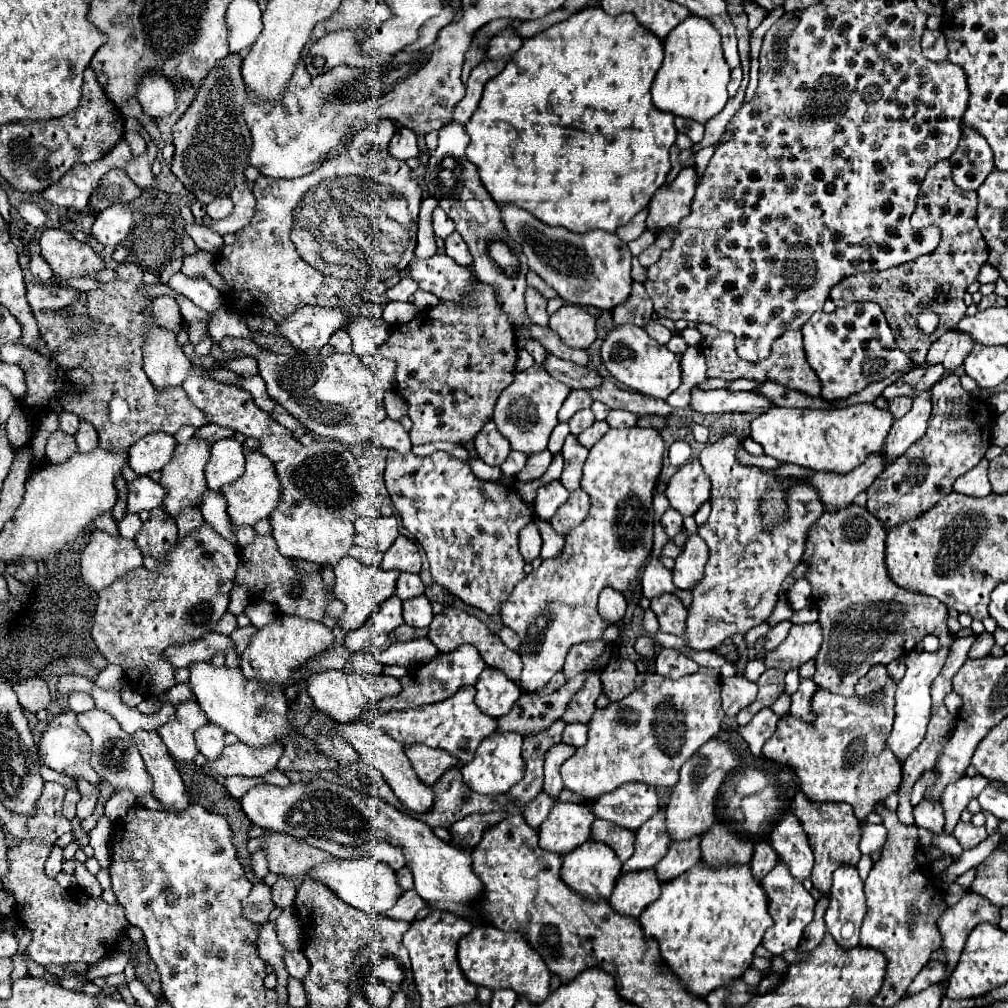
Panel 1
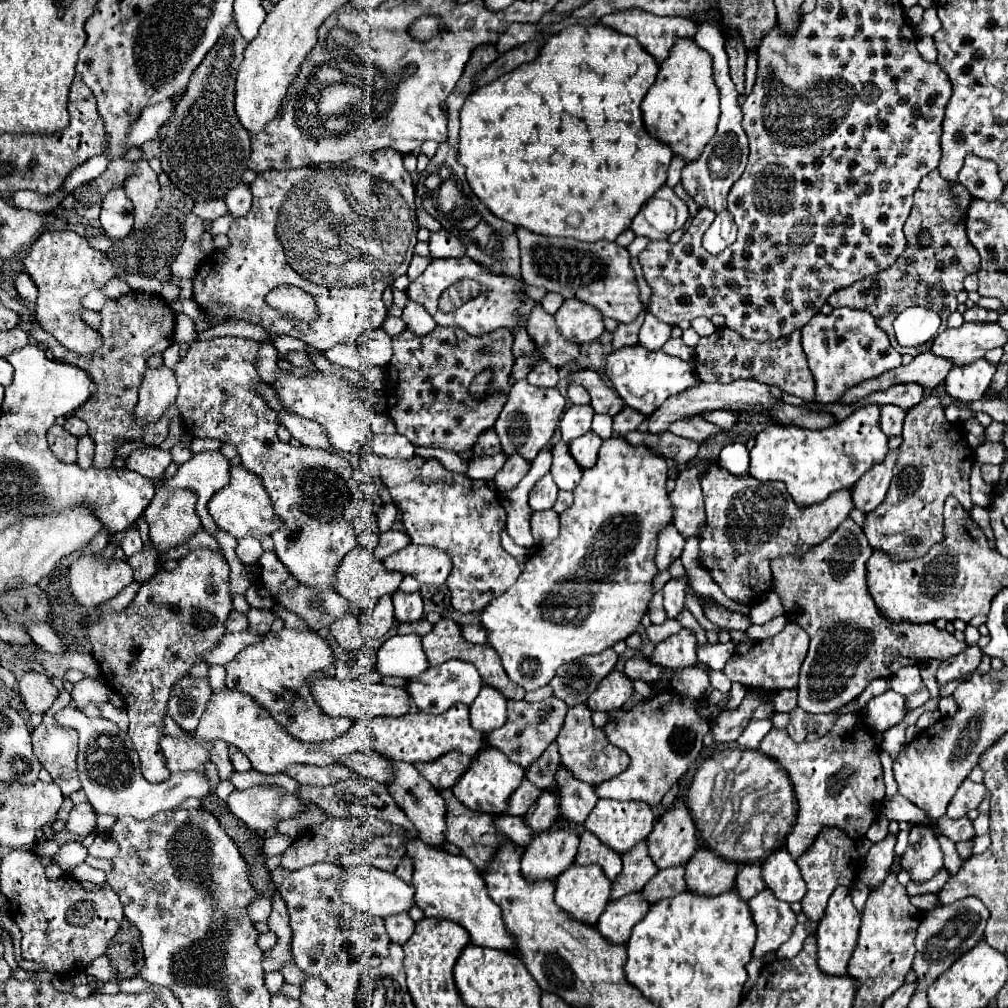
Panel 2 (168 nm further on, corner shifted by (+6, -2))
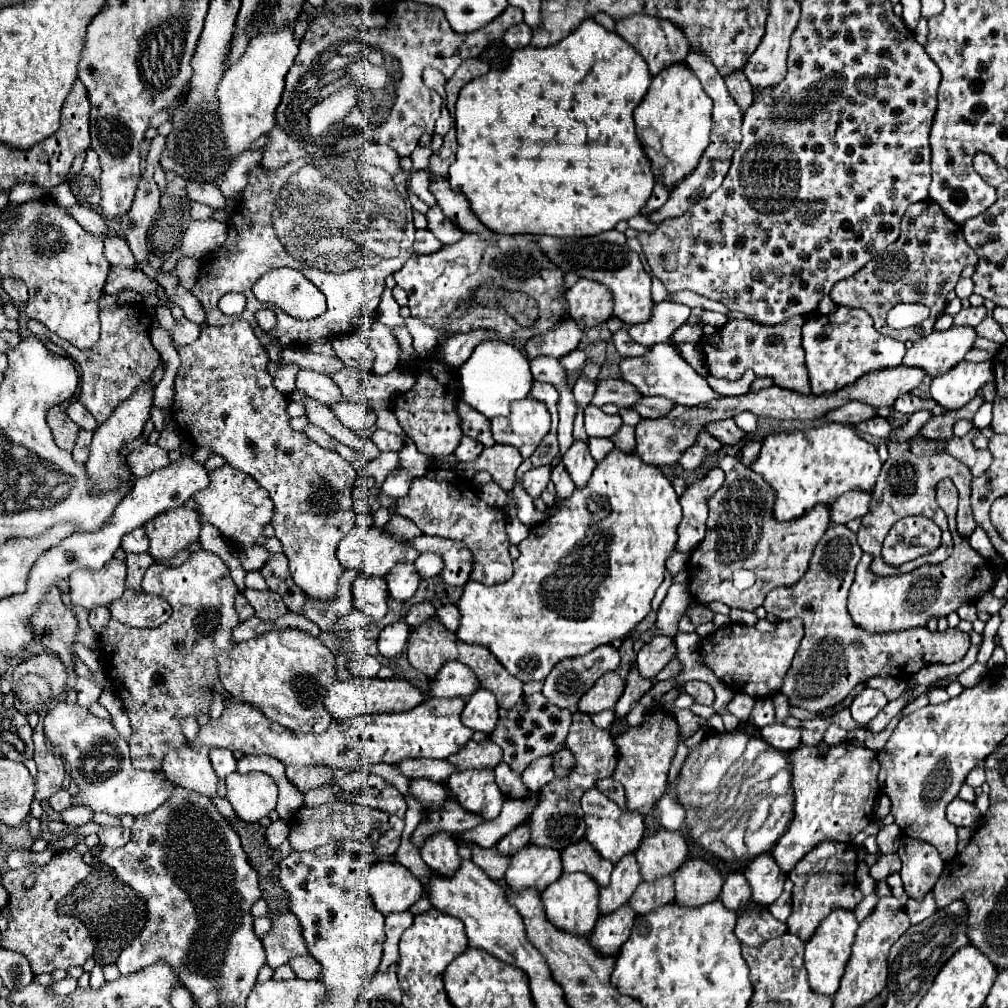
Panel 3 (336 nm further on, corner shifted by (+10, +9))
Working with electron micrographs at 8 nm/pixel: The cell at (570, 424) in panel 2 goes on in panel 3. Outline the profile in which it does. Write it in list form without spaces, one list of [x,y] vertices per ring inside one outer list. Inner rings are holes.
[[[580,376],[576,380],[576,384],[574,384],[574,396],[576,396],[580,408],[586,408],[590,404],[590,400],[594,396],[594,390],[596,390],[596,382],[592,382],[592,380],[584,378],[584,376]]]

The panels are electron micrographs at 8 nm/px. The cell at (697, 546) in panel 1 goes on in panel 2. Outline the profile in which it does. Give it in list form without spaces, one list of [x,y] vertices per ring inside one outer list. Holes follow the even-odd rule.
[[[684,573],[684,577],[678,579],[670,579],[664,587],[662,587],[662,595],[664,595],[664,609],[668,613],[670,619],[674,619],[678,615],[678,611],[684,605],[684,595],[686,589],[690,587],[688,583],[688,573]]]

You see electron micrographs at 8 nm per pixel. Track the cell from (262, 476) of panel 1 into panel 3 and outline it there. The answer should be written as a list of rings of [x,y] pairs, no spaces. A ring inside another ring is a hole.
[[[228,464],[212,470],[208,488],[196,492],[192,500],[198,506],[196,512],[202,522],[216,526],[224,538],[228,538],[230,542],[242,548],[254,546],[258,538],[262,538],[262,532],[270,524],[272,508],[274,508],[270,494],[256,480],[252,480],[252,476],[246,476],[244,472],[238,472]]]

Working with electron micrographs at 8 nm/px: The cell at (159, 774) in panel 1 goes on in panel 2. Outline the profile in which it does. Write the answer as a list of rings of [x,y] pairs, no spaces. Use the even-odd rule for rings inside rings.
[[[198,547],[192,549],[184,559],[178,561],[178,567],[174,571],[160,571],[152,579],[148,579],[142,589],[138,591],[136,599],[122,611],[110,613],[102,611],[98,621],[90,627],[90,643],[92,643],[92,655],[96,657],[104,681],[124,697],[126,711],[130,717],[130,729],[128,735],[138,751],[140,757],[140,769],[146,781],[150,783],[162,783],[170,777],[170,771],[166,769],[166,757],[160,753],[158,741],[162,739],[162,719],[166,715],[166,703],[170,699],[170,687],[188,675],[190,667],[200,661],[200,655],[214,647],[214,643],[224,635],[224,623],[228,619],[228,613],[232,611],[232,597],[228,593],[228,563],[222,553]]]

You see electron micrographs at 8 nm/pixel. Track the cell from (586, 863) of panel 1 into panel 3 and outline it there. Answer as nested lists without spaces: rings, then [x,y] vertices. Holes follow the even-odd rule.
[[[574,872],[570,876],[562,874],[554,884],[550,884],[542,892],[540,898],[542,898],[548,922],[552,926],[556,926],[558,930],[562,930],[562,932],[588,936],[592,932],[596,920],[600,918],[600,912],[598,912],[598,888],[594,888],[594,880],[590,880],[590,876],[578,876],[578,872]]]

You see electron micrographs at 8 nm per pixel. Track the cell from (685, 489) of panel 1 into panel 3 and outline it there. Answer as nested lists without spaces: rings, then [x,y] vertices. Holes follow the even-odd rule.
[[[717,468],[712,470],[706,478],[702,478],[696,484],[690,484],[688,490],[684,492],[684,496],[680,498],[680,506],[682,506],[682,522],[678,526],[678,544],[676,550],[690,554],[702,540],[704,532],[706,532],[706,516],[708,516],[708,508],[706,508],[706,498],[710,494],[714,494],[725,480],[723,470]]]

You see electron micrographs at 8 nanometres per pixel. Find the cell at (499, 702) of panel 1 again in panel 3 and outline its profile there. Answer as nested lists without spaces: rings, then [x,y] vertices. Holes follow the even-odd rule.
[[[484,688],[476,690],[462,710],[462,724],[490,736],[490,732],[496,728],[496,722],[498,722],[498,704],[494,700],[494,694],[486,692]]]

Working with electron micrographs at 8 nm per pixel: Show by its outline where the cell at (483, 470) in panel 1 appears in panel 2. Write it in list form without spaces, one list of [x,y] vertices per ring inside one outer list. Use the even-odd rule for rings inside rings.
[[[392,433],[392,435],[374,435],[372,437],[372,449],[378,453],[378,455],[384,455],[384,457],[398,457],[398,459],[410,459],[414,455],[414,451],[418,447],[414,447],[404,435],[400,433]]]

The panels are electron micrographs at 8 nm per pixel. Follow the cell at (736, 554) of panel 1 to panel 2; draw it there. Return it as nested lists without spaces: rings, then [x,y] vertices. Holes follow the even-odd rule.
[[[682,629],[680,633],[670,635],[668,639],[656,645],[654,653],[650,655],[650,661],[668,669],[696,665],[698,663],[696,633],[692,629]]]

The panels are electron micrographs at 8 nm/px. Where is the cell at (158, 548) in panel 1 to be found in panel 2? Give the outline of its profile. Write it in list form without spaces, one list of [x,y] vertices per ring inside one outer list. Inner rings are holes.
[[[152,541],[148,545],[144,545],[140,553],[134,553],[132,557],[128,557],[128,563],[134,569],[134,579],[138,579],[138,581],[150,579],[156,573],[156,569],[158,569],[156,567],[158,565],[158,557],[160,557],[160,551],[158,551],[158,547]]]

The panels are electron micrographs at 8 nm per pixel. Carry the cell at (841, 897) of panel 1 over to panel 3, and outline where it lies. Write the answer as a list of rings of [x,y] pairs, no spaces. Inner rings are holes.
[[[834,910],[826,920],[822,920],[820,928],[816,930],[816,934],[810,938],[810,942],[806,944],[806,956],[804,956],[804,966],[808,970],[808,982],[810,988],[816,994],[824,994],[824,996],[832,996],[838,986],[840,986],[840,978],[844,974],[846,962],[850,958],[850,948],[854,944],[854,936],[856,936],[856,928],[858,922],[854,918],[852,912],[846,910]]]

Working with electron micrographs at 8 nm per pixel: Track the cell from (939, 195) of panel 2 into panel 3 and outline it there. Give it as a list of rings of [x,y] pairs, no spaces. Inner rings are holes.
[[[924,200],[910,204],[910,208],[906,210],[902,218],[900,238],[894,244],[890,244],[884,252],[874,256],[874,260],[870,260],[870,264],[866,264],[854,276],[848,276],[846,280],[834,284],[830,298],[840,306],[866,310],[874,320],[874,328],[880,334],[890,336],[894,340],[906,340],[906,334],[886,326],[886,312],[900,302],[926,304],[932,313],[921,324],[921,329],[923,335],[927,336],[933,331],[938,319],[936,314],[942,314],[942,310],[946,308],[948,292],[954,290],[960,272],[968,264],[978,264],[978,256],[966,244],[962,228],[952,220],[946,220],[938,204],[934,204],[932,200]]]

